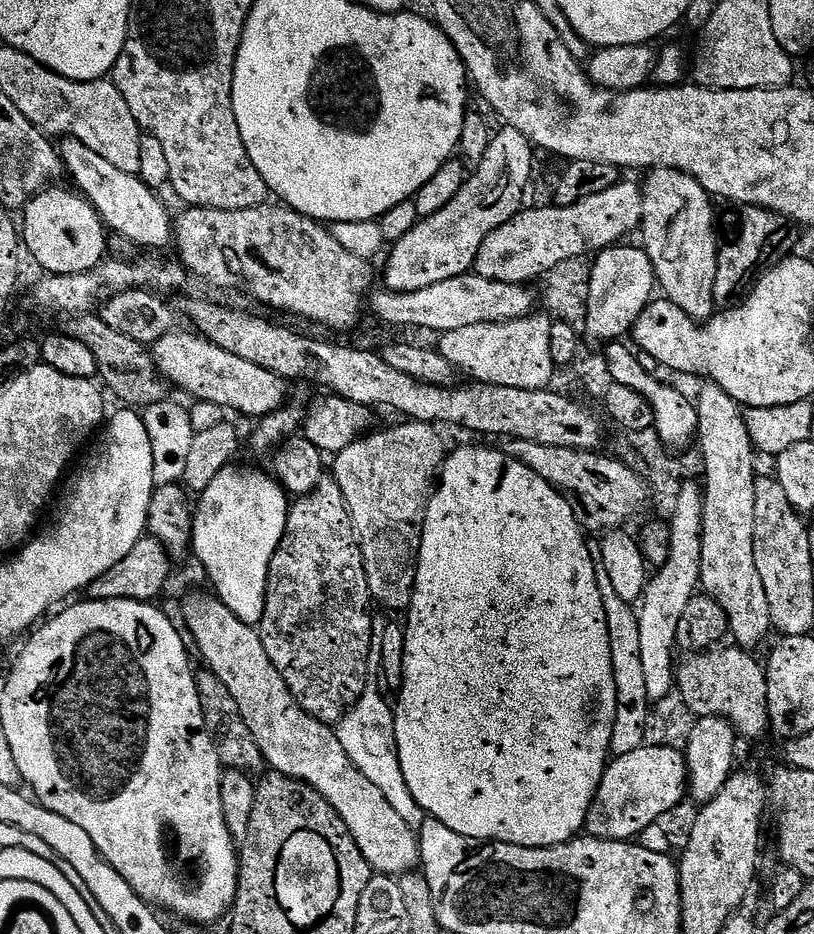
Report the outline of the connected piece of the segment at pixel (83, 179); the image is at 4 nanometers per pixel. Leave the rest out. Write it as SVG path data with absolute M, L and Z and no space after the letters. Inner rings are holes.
M96 160L96 164L84 164L78 169L80 175L79 193L91 204L99 219L104 221L115 231L114 234L131 240L134 244L144 246L158 246L170 236L170 212L156 198L155 194L140 180L137 175L128 175L118 170L110 162Z

